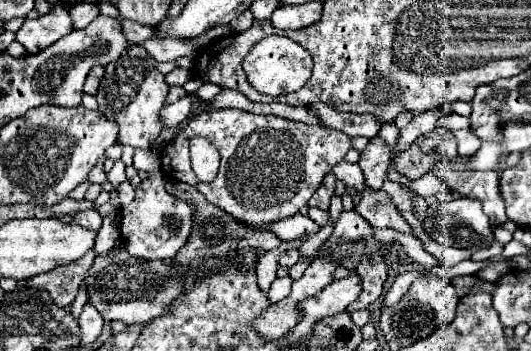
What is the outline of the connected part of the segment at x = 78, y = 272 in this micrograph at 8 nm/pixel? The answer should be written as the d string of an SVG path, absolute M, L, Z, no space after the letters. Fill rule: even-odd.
M89 250L85 256L81 256L77 262L71 262L67 266L59 266L51 272L45 274L37 274L33 278L27 280L27 286L37 286L47 290L49 294L53 294L53 300L59 306L69 306L83 282L85 270L93 264L93 256L95 252Z

